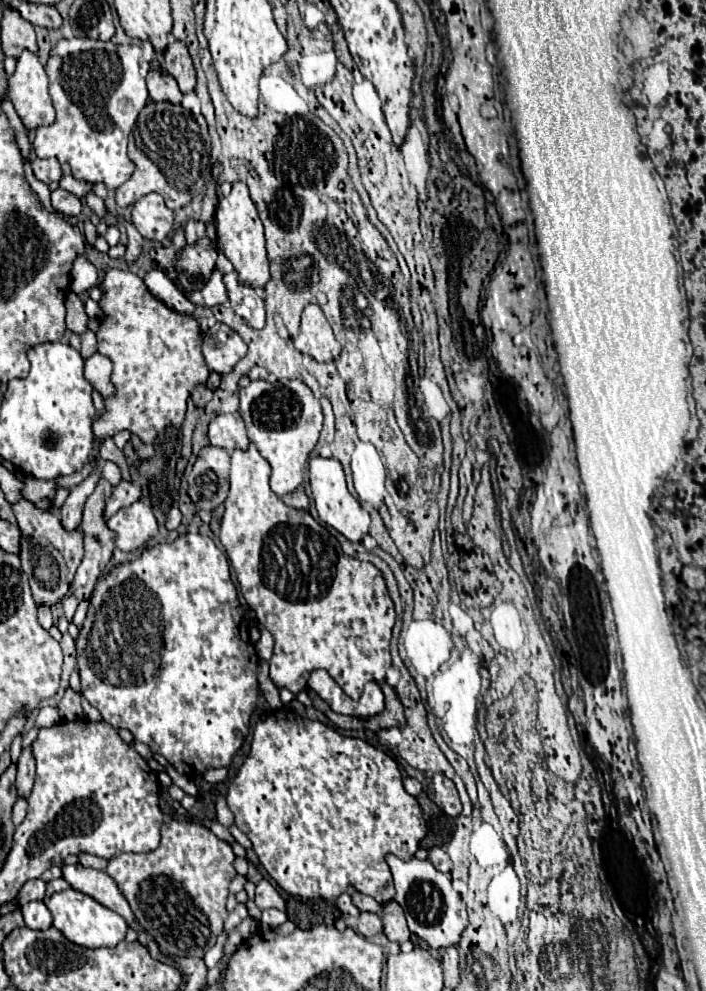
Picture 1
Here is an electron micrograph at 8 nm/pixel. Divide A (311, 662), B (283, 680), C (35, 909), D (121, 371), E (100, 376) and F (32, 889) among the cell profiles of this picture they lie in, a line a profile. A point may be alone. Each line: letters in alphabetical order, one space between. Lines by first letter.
A B
C
D
E
F

